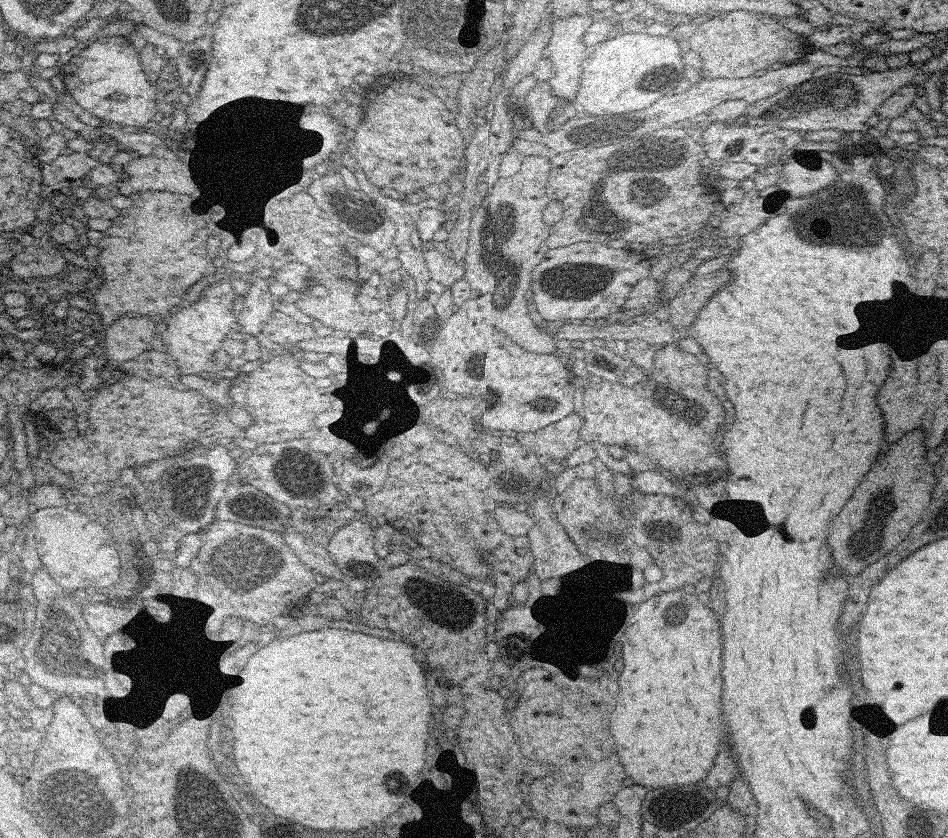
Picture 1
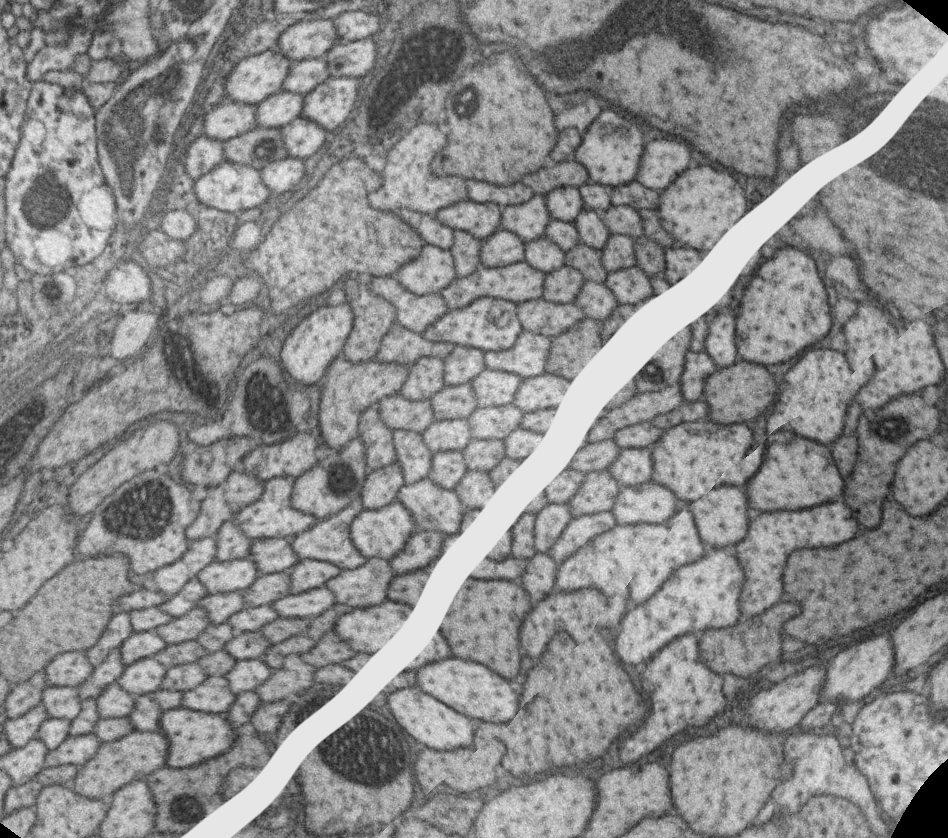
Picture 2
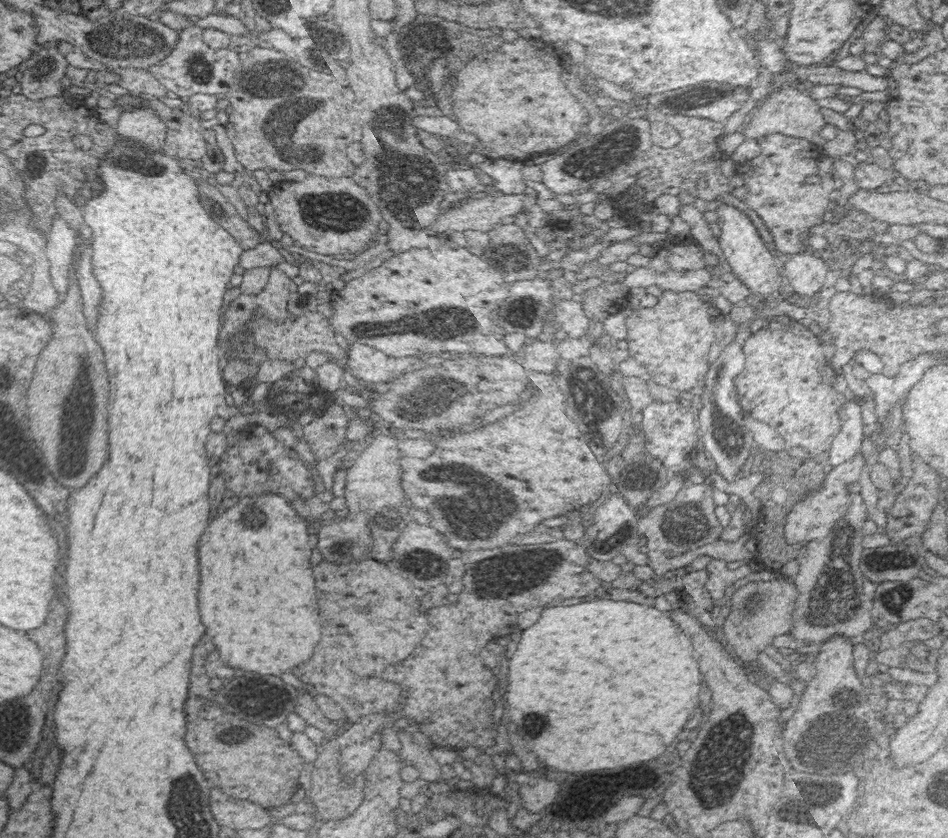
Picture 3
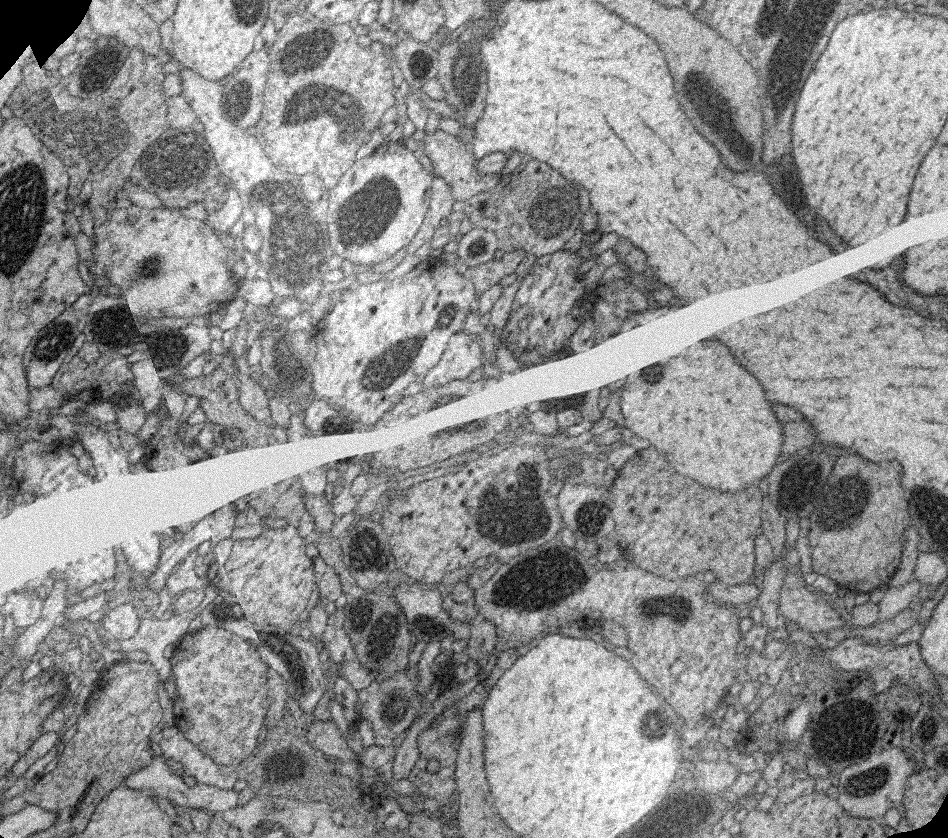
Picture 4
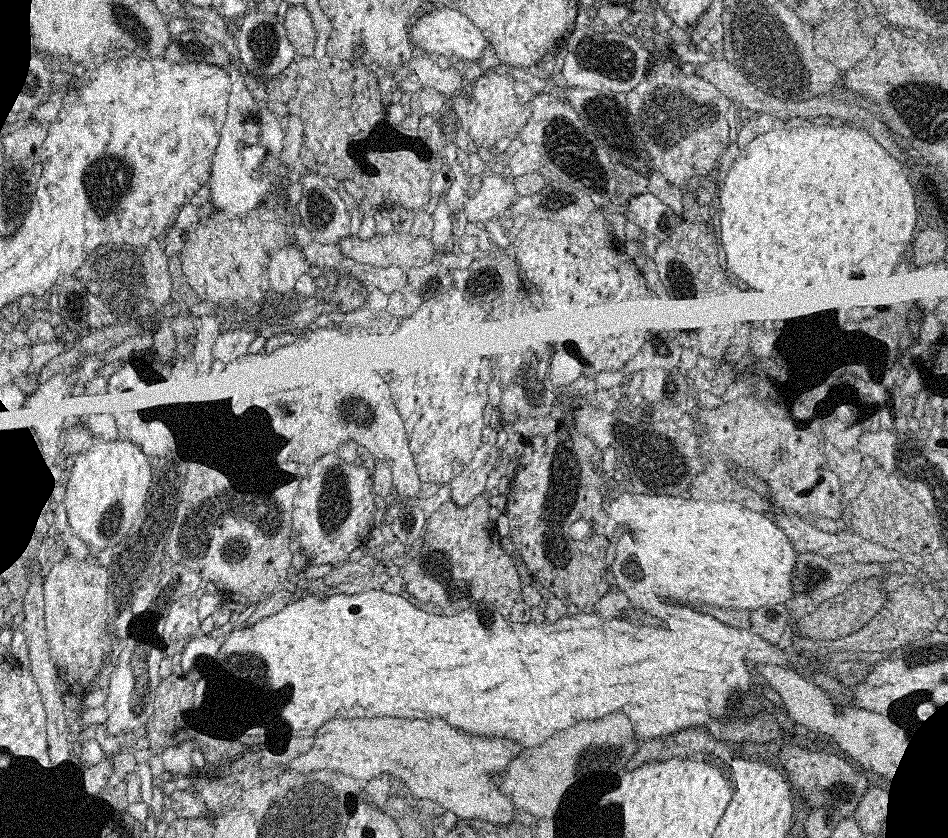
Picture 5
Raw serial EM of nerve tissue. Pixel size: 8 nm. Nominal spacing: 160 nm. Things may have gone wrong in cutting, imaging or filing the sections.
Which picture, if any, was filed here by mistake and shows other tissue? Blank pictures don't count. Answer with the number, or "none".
2

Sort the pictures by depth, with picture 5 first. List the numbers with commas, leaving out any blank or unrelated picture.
5, 1, 3, 4

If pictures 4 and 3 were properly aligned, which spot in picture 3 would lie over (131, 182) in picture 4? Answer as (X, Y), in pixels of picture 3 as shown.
(475, 24)

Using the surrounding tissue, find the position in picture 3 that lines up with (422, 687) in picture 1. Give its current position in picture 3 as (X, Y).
(519, 645)

